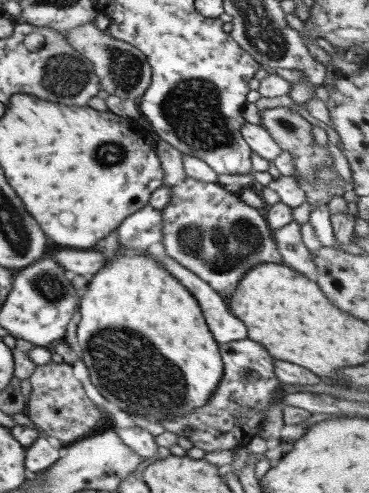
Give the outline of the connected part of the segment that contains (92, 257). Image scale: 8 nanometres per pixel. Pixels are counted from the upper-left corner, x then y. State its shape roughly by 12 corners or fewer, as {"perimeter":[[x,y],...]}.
{"perimeter":[[59,250],[53,260],[73,274],[95,274],[105,256],[91,250]]}

